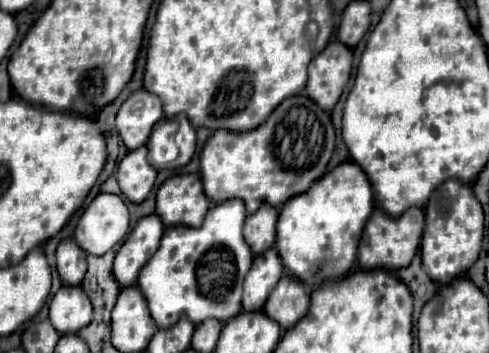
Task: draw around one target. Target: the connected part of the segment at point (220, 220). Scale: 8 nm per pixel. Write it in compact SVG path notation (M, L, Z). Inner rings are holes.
M234 199L214 205L198 229L166 229L158 251L138 277L138 287L150 305L150 315L158 329L168 329L182 315L200 325L206 319L226 323L242 311L242 281L252 261L252 251L242 237L244 219L246 207Z

